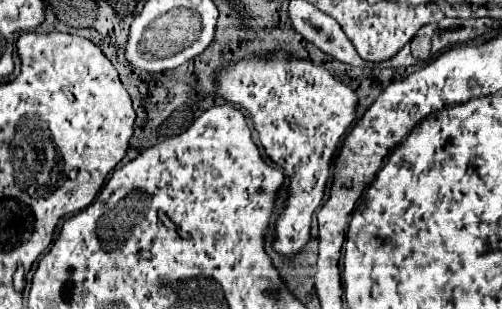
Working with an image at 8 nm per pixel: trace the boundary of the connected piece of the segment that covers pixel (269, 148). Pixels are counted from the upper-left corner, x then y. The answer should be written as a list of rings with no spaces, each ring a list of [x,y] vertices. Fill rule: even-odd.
[[[275,52],[267,62],[241,60],[233,68],[219,72],[217,86],[219,96],[233,104],[241,104],[251,112],[265,152],[289,178],[291,198],[277,220],[275,250],[287,256],[295,254],[309,240],[311,216],[321,204],[325,186],[332,175],[331,158],[337,150],[339,138],[355,118],[357,96],[325,68],[307,60],[299,62],[285,52]]]

